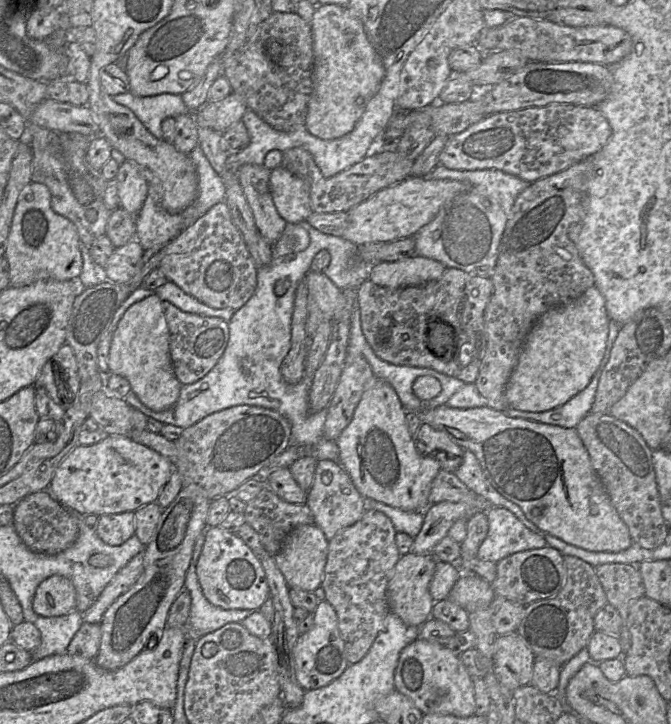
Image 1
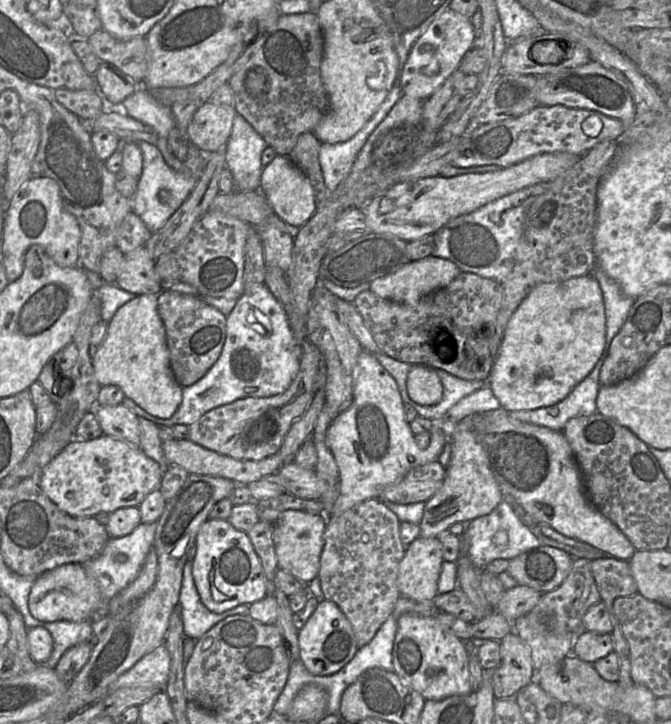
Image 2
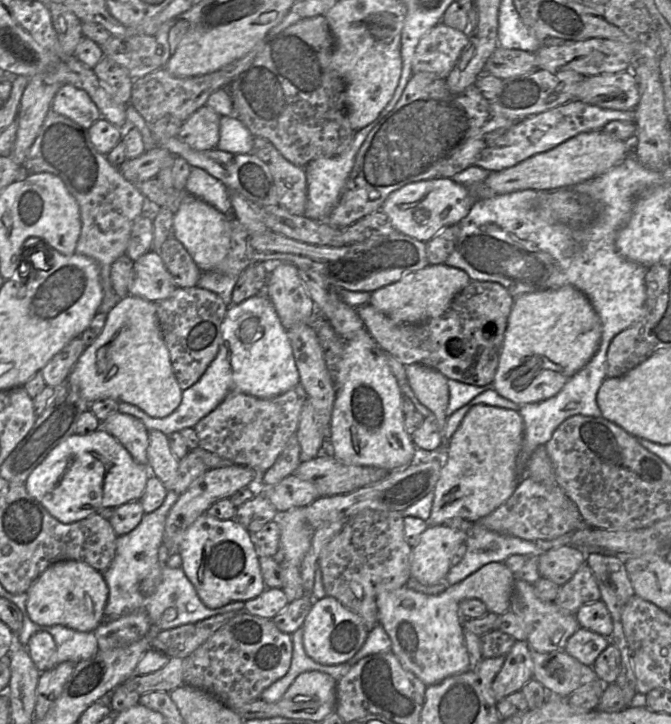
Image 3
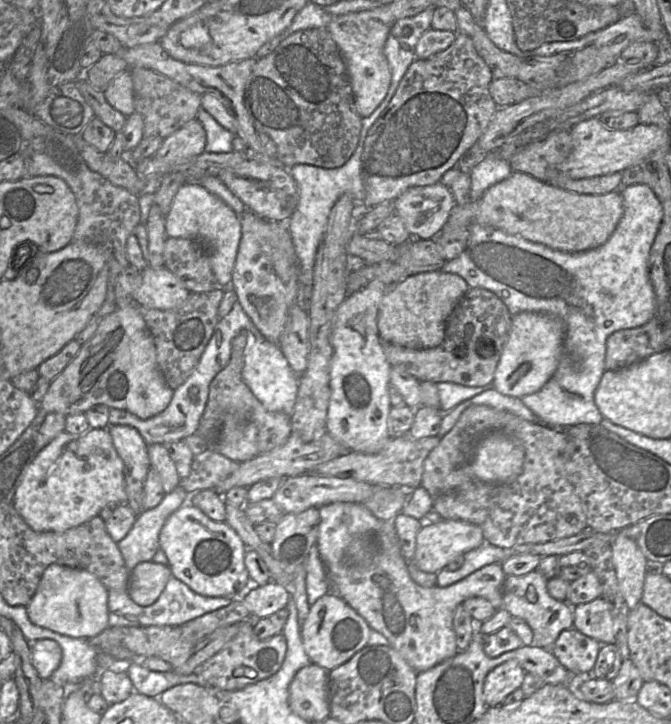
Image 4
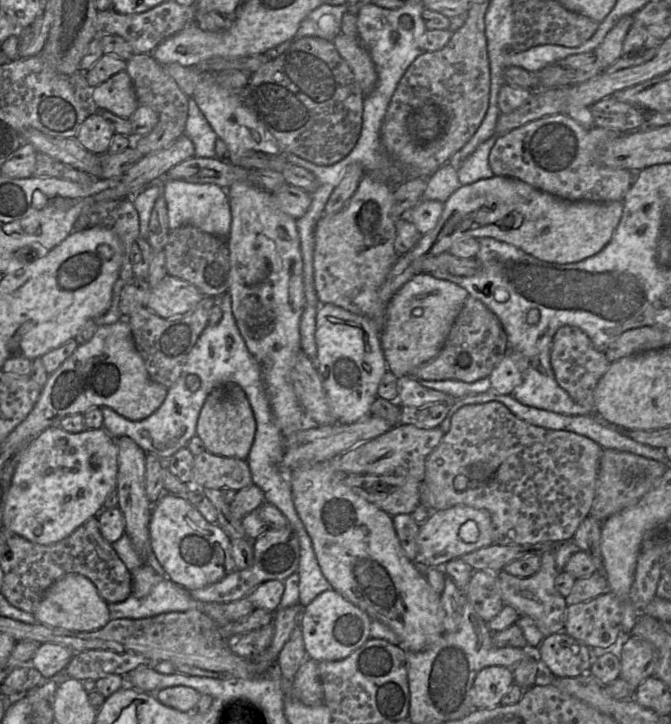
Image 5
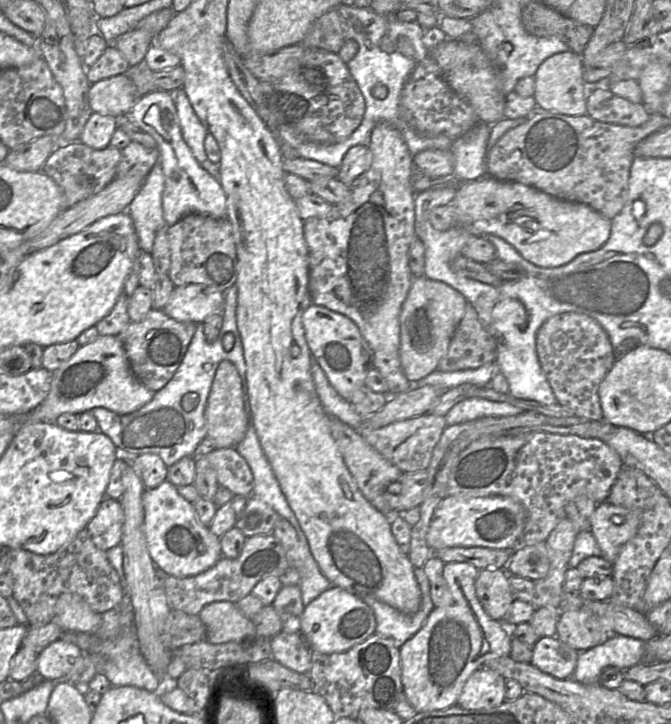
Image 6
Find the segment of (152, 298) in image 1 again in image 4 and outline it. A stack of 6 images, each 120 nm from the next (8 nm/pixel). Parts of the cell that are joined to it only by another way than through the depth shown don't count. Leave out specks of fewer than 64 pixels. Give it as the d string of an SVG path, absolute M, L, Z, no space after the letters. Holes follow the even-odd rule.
M134 303L125 308L117 308L101 319L94 336L81 345L76 357L51 381L39 403L39 409L68 416L85 413L96 405L104 404L109 408L126 410L144 420L163 412L169 406L173 394L174 390L167 385L159 369L153 337L138 305Z

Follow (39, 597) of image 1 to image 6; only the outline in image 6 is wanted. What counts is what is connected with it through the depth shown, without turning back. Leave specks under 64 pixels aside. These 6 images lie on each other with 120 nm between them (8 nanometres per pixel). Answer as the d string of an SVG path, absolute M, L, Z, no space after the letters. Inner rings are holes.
M66 593L57 600L51 622L64 632L95 633L101 626L101 614L94 612L79 595Z

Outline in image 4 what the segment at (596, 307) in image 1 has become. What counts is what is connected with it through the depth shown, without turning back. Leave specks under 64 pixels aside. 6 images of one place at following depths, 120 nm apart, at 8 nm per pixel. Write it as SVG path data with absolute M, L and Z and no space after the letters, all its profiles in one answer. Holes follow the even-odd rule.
M529 311L512 315L511 322L492 384L503 395L521 398L540 390L555 373L563 353L565 326L550 314Z

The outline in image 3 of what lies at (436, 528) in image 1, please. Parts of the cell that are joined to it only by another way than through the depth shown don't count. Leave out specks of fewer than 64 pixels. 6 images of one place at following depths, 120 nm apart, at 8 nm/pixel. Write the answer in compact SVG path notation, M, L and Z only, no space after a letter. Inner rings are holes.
M490 405L473 406L449 439L447 460L441 468L439 480L433 491L434 499L428 524L444 524L447 519L455 517L474 524L504 504L520 482L528 477L527 465L531 456L525 463L520 462L523 436L524 422L517 411Z

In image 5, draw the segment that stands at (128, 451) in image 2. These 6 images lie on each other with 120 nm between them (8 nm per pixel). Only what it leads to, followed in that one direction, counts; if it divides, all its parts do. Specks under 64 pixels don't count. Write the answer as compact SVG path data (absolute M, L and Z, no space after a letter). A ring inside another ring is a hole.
M52 426L33 439L24 450L15 468L3 514L3 527L40 545L51 545L68 537L97 513L107 496L116 491L118 446L105 429L86 429L70 433Z

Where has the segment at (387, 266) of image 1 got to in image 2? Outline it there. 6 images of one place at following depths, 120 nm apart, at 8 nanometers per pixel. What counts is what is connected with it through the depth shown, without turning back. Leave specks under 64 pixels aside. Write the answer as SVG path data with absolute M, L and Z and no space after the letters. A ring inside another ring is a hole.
M427 256L374 279L370 290L381 298L416 305L424 295L447 286L460 272L449 260Z

